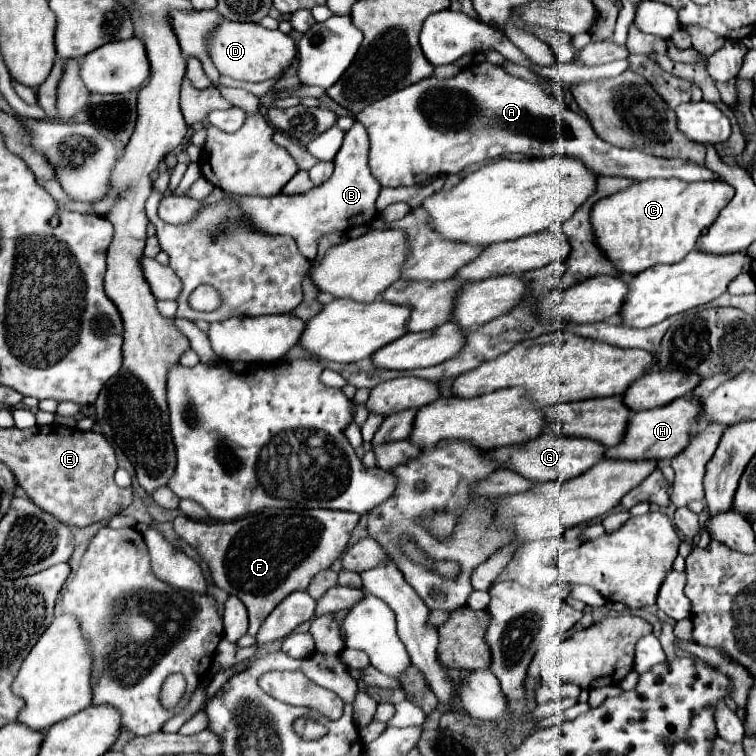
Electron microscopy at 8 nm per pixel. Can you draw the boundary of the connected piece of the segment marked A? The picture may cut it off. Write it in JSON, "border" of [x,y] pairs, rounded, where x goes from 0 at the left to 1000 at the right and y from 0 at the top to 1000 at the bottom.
{"border":[[[647,82],[623,85],[599,103],[562,103],[488,138],[470,159],[485,169],[491,183],[488,220],[493,233],[504,246],[517,249],[557,243],[578,230],[604,230],[615,220],[671,204],[718,209],[737,201],[769,206],[795,233],[829,233],[843,241],[858,235],[948,238],[948,230],[935,220],[901,209],[869,209],[798,188],[776,156],[742,140],[710,111],[676,101]]]}

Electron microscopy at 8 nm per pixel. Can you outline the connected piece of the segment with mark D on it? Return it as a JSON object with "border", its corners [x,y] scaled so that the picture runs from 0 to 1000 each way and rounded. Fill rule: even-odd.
{"border":[[[295,29],[287,34],[276,53],[276,69],[287,87],[287,93],[295,101],[306,101],[308,106],[321,108],[351,108],[374,101],[390,74],[390,58],[382,45],[374,45],[369,40],[353,40],[345,32],[337,29]]]}

